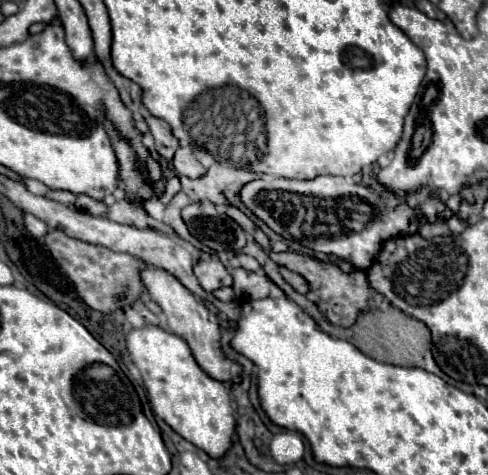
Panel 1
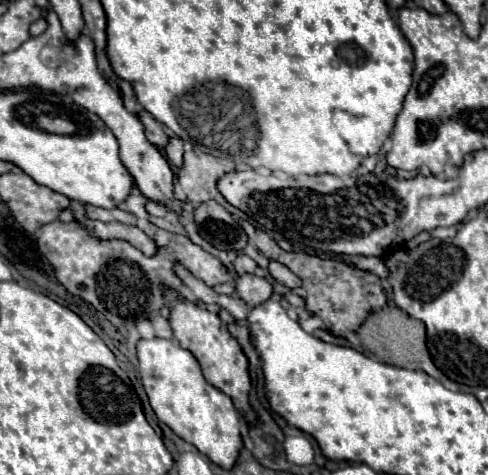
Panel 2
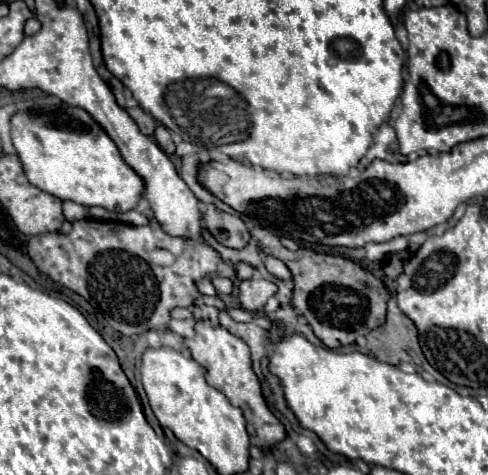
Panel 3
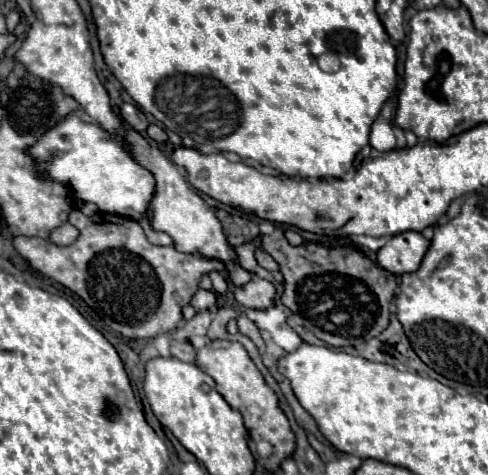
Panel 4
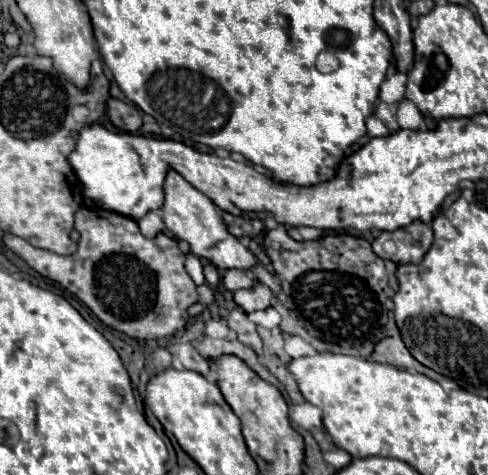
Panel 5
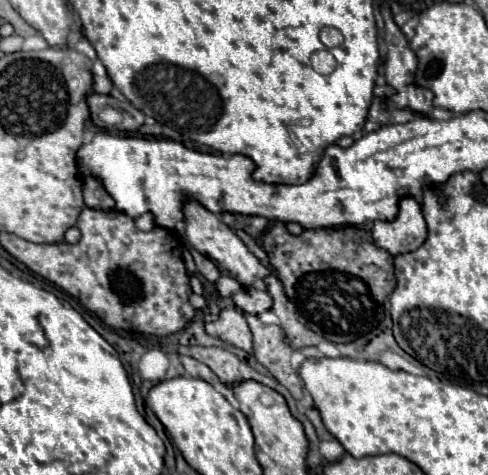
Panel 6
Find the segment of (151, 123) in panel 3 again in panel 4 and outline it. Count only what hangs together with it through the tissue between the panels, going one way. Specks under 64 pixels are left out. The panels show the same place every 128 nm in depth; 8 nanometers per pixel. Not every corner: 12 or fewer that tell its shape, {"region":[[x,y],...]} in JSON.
{"region":[[122,104],[120,116],[134,130],[146,132],[148,118],[138,106]]}

